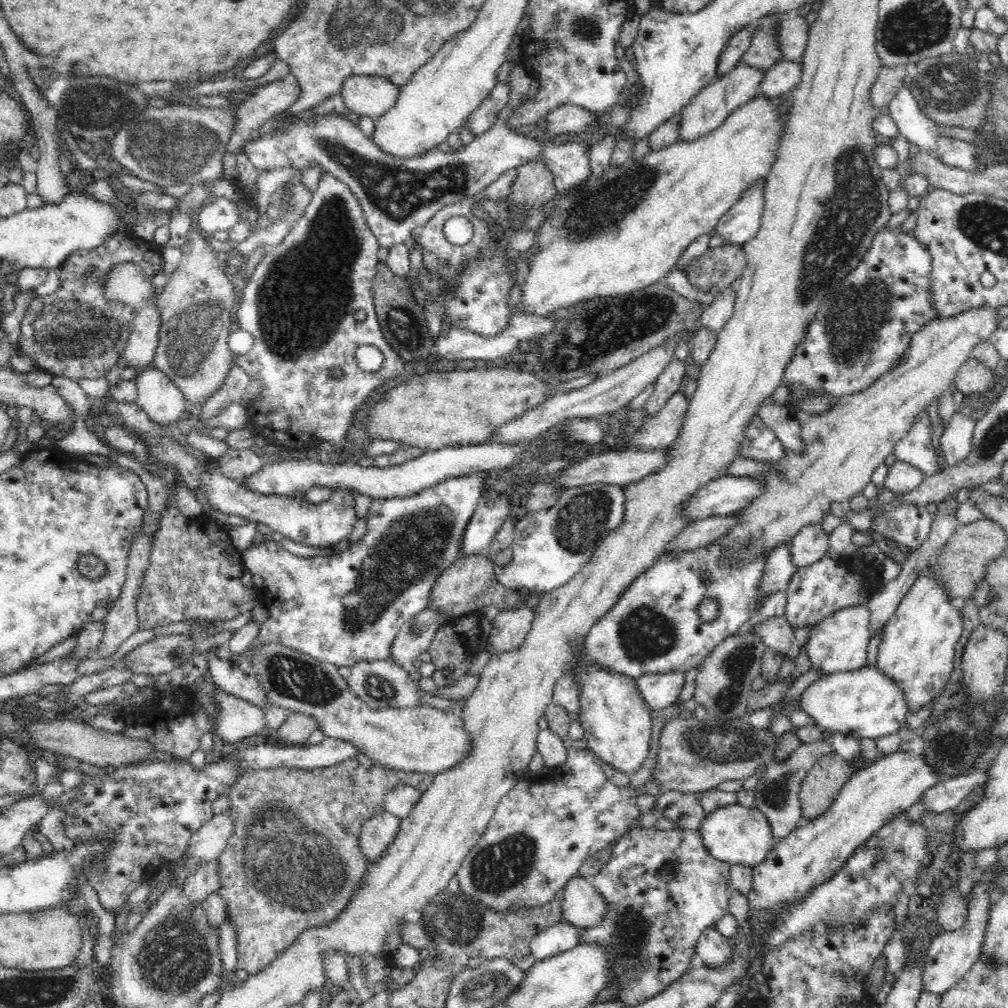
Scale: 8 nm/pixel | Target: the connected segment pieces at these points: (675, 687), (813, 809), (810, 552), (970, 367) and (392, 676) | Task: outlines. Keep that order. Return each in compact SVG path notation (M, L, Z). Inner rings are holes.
M676 670L668 674L650 674L635 679L637 689L653 712L662 710L679 698L686 672Z
M830 752L828 757L825 757L822 761L819 761L814 767L810 768L807 772L807 776L802 782L800 788L800 804L801 815L804 818L813 819L819 814L822 814L836 798L837 794L840 794L841 788L850 780L850 777L855 773L855 768L852 767L851 761L836 755L835 752Z
M808 524L794 536L791 550L796 568L815 564L827 556L829 534L822 529L821 524Z
M970 358L962 364L955 376L955 385L964 395L981 393L988 390L996 378L994 368L986 368L975 358Z
M390 660L364 661L354 665L351 667L351 675L347 678L347 683L350 690L372 710L412 708L422 705L420 689L412 681L410 674Z

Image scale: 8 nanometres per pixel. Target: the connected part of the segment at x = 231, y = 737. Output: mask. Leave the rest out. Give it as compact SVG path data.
M221 689L214 691L214 698L219 704L217 734L225 746L233 746L266 727L264 710L260 706Z

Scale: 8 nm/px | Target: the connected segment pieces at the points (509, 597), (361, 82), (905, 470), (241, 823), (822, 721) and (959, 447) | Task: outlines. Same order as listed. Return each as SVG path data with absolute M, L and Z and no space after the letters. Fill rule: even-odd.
M481 553L459 557L451 568L444 569L444 572L432 585L429 608L435 608L440 613L446 613L454 618L461 617L465 613L478 611L488 604L497 606L500 612L525 606L524 595L518 594L518 590L502 586L496 580L493 568L494 561Z
M357 75L344 80L340 93L348 110L360 116L370 116L375 119L392 108L392 105L397 101L399 90L398 85L382 76Z
M898 460L890 466L887 474L884 488L900 496L916 491L925 480L925 475L919 468Z
M356 759L346 760L340 765L329 768L312 768L312 770L299 770L298 768L274 768L274 770L246 770L231 786L228 793L224 796L230 798L230 806L227 812L233 820L233 833L228 837L227 845L217 858L217 871L220 875L220 888L217 893L226 902L227 920L232 922L236 928L237 940L237 969L244 970L248 975L257 975L260 970L264 970L268 964L276 960L276 956L291 945L298 935L307 928L318 925L325 925L332 922L347 907L353 892L359 887L359 882L368 866L368 859L360 849L360 832L362 826L372 818L378 816L385 810L384 800L390 790L404 784L406 771L398 772L390 768L366 769Z
M876 665L827 674L812 683L801 695L800 708L808 713L815 725L831 734L840 732L862 738L894 735L906 720L908 705L902 687Z
M958 410L949 420L941 436L941 450L946 466L956 466L968 458L972 448L975 422L962 416Z

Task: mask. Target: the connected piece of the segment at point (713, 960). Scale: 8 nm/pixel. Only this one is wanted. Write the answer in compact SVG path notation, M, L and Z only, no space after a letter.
M714 924L708 926L700 935L695 954L706 967L720 969L733 958L732 949L733 944L730 938L724 937Z

